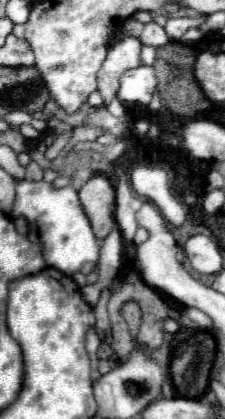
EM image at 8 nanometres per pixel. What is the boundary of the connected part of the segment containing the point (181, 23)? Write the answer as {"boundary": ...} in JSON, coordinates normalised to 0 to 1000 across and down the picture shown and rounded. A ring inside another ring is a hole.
{"boundary":[[[902,38],[893,43],[751,43],[742,48],[742,62],[733,62],[733,76],[760,95],[804,95],[804,86],[840,72],[840,67],[876,67],[884,57],[902,53]]]}

